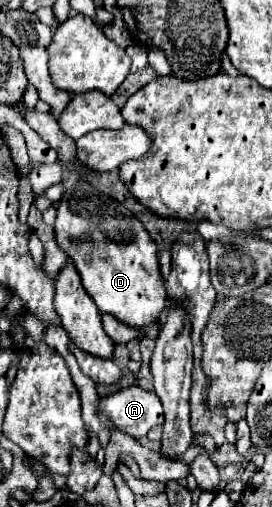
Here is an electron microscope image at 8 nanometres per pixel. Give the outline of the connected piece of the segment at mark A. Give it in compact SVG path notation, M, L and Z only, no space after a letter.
M138 386L122 388L100 398L98 418L106 426L112 422L118 430L130 434L132 438L142 438L150 428L164 424L160 398Z

